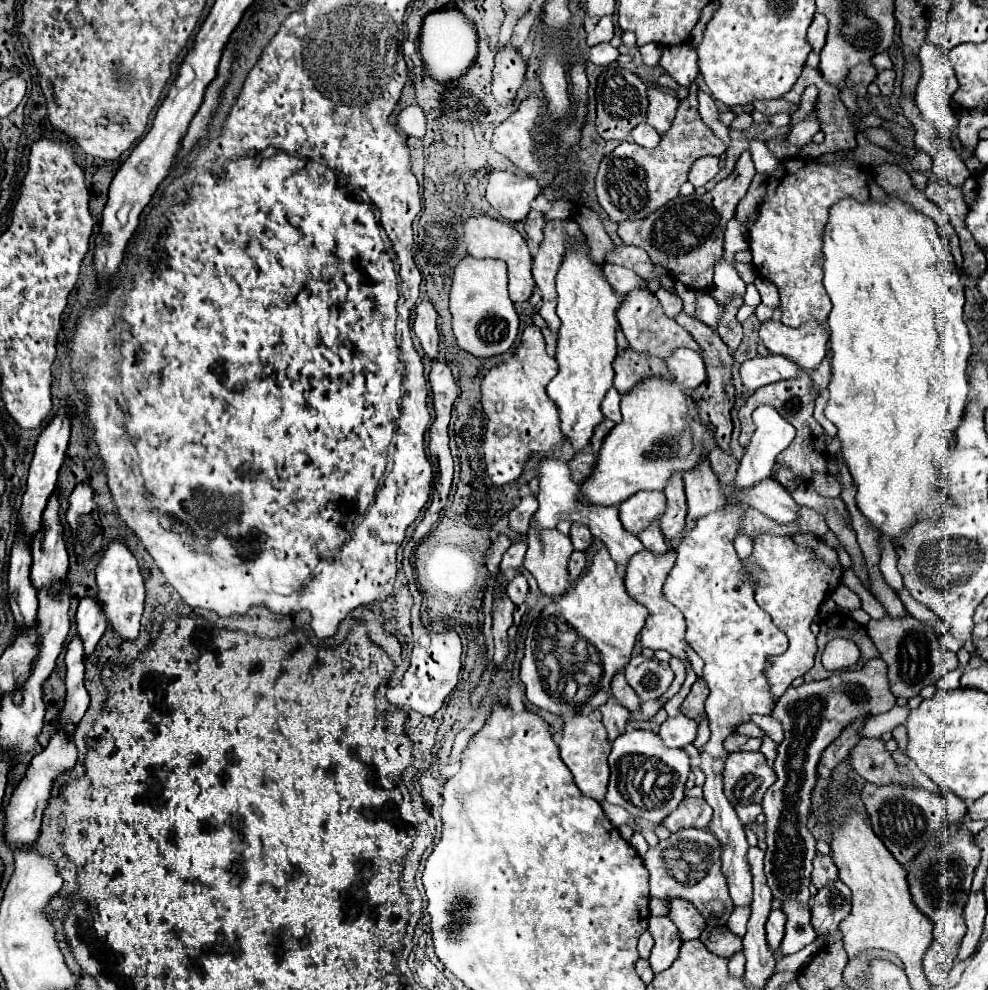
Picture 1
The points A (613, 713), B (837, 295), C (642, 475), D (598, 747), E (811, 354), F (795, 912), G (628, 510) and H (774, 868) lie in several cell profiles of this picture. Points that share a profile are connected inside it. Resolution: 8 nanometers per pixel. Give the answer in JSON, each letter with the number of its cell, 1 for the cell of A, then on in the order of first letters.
{"A":1,"B":2,"C":3,"D":4,"E":5,"F":6,"G":7,"H":6}

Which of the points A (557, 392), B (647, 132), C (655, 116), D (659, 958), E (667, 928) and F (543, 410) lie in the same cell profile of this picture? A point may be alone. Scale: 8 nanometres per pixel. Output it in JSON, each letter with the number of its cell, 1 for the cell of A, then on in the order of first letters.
{"A":1,"B":2,"C":3,"D":4,"E":4,"F":5}

